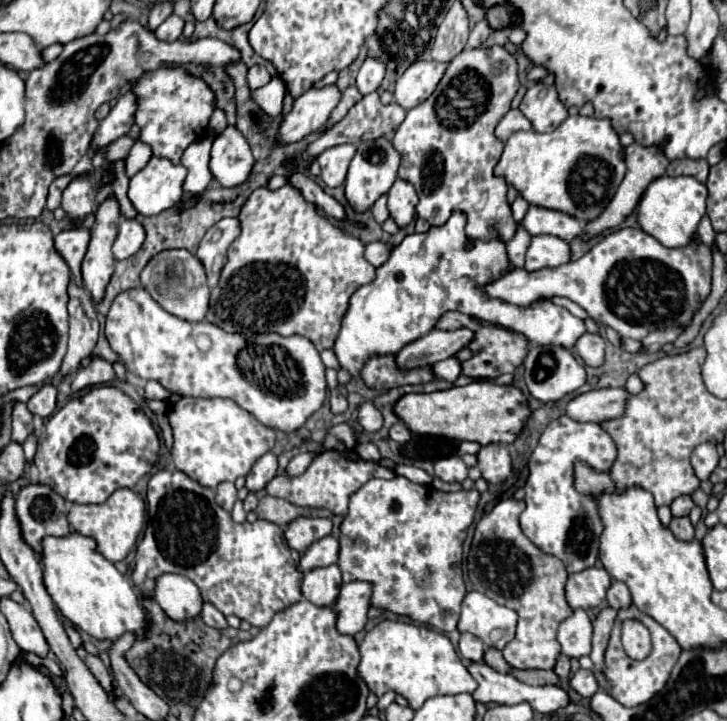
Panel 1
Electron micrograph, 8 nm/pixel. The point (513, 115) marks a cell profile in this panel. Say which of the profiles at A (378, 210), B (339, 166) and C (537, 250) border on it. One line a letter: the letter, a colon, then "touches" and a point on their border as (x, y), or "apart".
A: apart
B: apart
C: apart

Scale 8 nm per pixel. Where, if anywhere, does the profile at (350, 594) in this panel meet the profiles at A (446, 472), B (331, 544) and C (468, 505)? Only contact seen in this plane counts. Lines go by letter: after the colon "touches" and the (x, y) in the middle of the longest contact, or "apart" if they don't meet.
A: apart
B: apart
C: touches (366, 581)

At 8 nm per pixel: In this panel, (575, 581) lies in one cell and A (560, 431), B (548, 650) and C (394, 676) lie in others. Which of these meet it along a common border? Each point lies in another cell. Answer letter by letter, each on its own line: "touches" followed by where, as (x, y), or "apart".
A: touches (582, 570)
B: touches (565, 595)
C: apart

